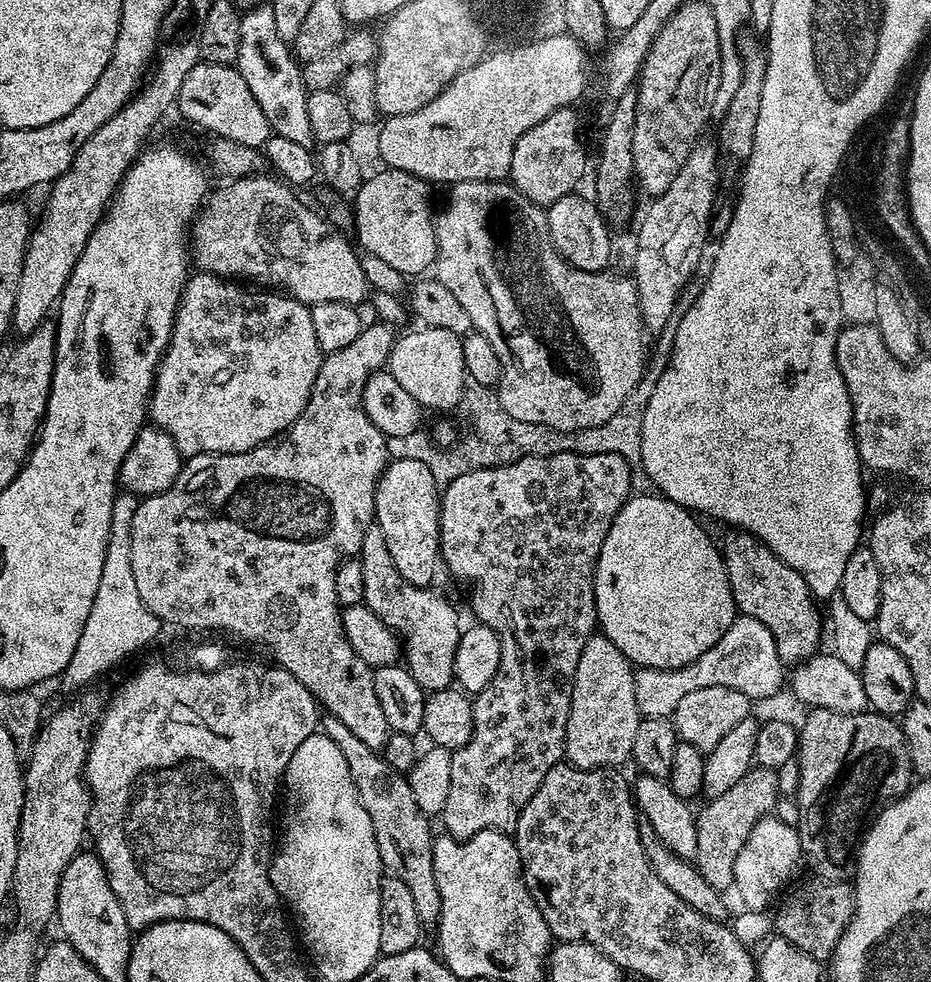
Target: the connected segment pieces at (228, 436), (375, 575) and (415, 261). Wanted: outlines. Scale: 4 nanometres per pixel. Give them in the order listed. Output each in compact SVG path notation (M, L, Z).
M197 271L189 279L184 292L180 295L180 305L176 311L176 321L172 327L172 337L164 357L156 367L156 381L152 383L152 395L148 401L148 416L151 423L162 429L170 438L174 438L174 446L178 446L181 457L200 456L203 452L219 454L221 452L248 452L251 448L259 448L261 444L275 441L277 437L288 431L300 415L306 410L306 402L312 393L314 378L318 378L318 370L322 353L318 346L318 338L314 338L314 322L312 309L307 304L299 304L290 296L275 290L256 290L247 292L239 283L223 276L214 276L211 272Z
M375 522L364 532L358 559L362 562L364 589L366 590L363 604L372 610L382 623L392 629L402 641L402 660L409 674L414 678L414 682L418 682L418 686L422 686L428 694L453 687L454 654L458 650L462 631L462 623L460 624L460 616L456 613L455 606L446 597L431 592L433 590L431 587L411 584L406 582L406 578L402 578L402 574L398 574L394 561L390 558L390 550L386 550L386 538L382 538L382 530Z
M385 167L384 172L376 172L367 177L354 194L356 200L356 216L354 212L354 224L356 220L356 236L360 239L359 247L367 254L378 254L382 262L394 266L394 270L403 272L405 277L416 278L433 267L436 263L436 222L434 219L434 207L428 197L429 181L419 180L414 174L403 172L397 168Z

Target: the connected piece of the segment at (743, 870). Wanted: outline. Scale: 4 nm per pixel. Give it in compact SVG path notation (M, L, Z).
M769 814L758 821L750 838L742 846L738 858L734 862L734 892L740 895L743 907L749 912L762 912L769 906L768 903L780 892L780 887L796 872L796 867L801 867L802 853L800 850L800 833L795 827L792 828L784 820L775 820L775 815Z

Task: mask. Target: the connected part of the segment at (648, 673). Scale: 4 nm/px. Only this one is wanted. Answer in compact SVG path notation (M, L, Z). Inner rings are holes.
M737 615L732 625L706 650L706 654L698 654L694 662L690 662L681 668L641 668L635 669L636 677L634 678L634 698L638 702L638 710L641 717L649 716L650 718L671 718L674 710L678 710L678 702L686 698L686 694L691 694L693 690L706 690L706 686L726 686L730 690L738 690L746 694L749 700L759 702L759 700L768 700L780 687L785 687L786 661L778 654L778 646L774 646L774 634L758 622L758 618Z

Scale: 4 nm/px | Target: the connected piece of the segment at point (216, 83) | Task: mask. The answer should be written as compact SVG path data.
M196 64L182 82L175 107L180 108L181 114L190 123L212 132L208 134L213 137L242 142L242 146L263 149L268 137L273 135L272 128L266 122L266 114L262 114L262 106L258 106L254 94L250 94L250 86L246 86L246 78L242 78L240 71L230 64Z

